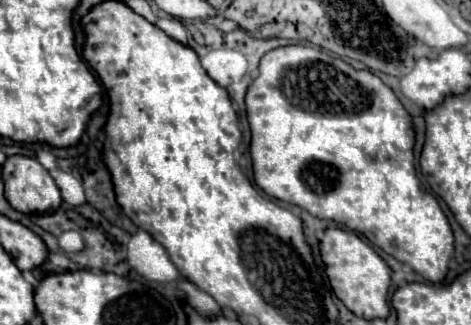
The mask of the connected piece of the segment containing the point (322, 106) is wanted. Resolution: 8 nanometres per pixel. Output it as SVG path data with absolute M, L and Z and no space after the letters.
M290 44L290 46L274 48L274 50L270 50L270 52L266 52L262 56L260 66L258 66L258 76L252 80L252 84L246 90L246 116L248 116L250 130L252 130L250 156L252 156L254 182L268 196L278 198L278 200L288 202L288 204L296 204L296 206L308 210L316 218L334 220L334 222L338 222L338 224L342 224L342 226L366 236L366 240L370 244L382 248L386 254L394 256L396 260L412 266L428 282L442 282L444 280L444 276L448 272L448 260L454 258L454 236L452 236L450 224L448 224L444 212L440 210L436 198L422 190L420 180L416 176L414 156L412 156L414 130L412 130L410 116L404 110L404 106L400 104L400 100L396 98L396 94L392 92L392 88L388 88L378 76L374 76L368 70L356 70L356 68L348 66L344 60L340 60L336 56L330 56L330 54L322 52L322 50L316 50L312 46Z

